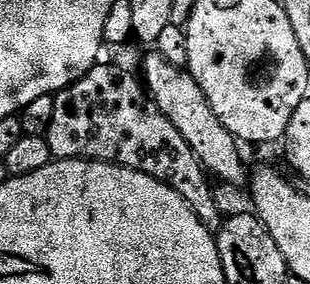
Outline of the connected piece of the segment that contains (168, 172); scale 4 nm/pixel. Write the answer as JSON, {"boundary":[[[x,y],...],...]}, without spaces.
{"boundary":[[[98,64],[66,90],[60,90],[55,95],[55,116],[51,116],[51,128],[47,135],[54,159],[83,158],[86,161],[112,162],[128,170],[143,172],[179,192],[179,196],[187,200],[205,227],[214,232],[220,231],[223,213],[217,207],[217,198],[213,195],[214,183],[202,166],[200,156],[191,148],[191,144],[187,144],[187,140],[183,140],[183,136],[179,136],[179,128],[175,128],[175,124],[171,124],[171,120],[159,112],[142,79],[134,74],[128,74],[117,66]]]}

